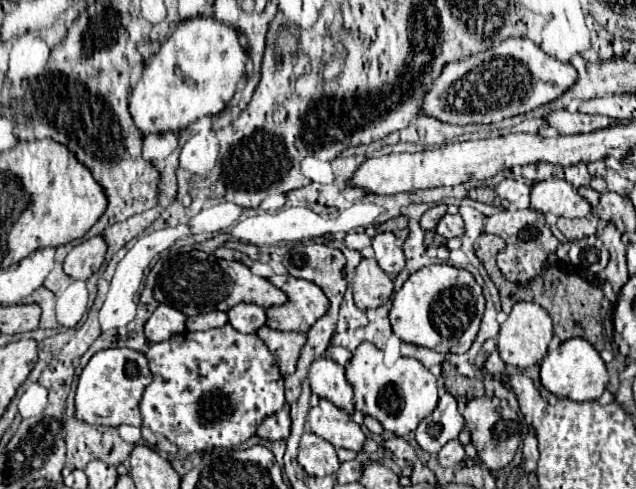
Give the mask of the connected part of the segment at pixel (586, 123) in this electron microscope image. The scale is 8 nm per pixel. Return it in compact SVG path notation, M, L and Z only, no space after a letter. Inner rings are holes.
M556 110L546 118L546 124L552 128L558 128L562 134L584 134L600 128L608 128L620 120L608 118L608 116L590 116L582 112L568 112L568 110Z

